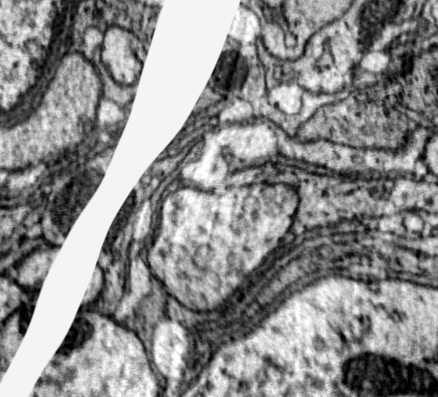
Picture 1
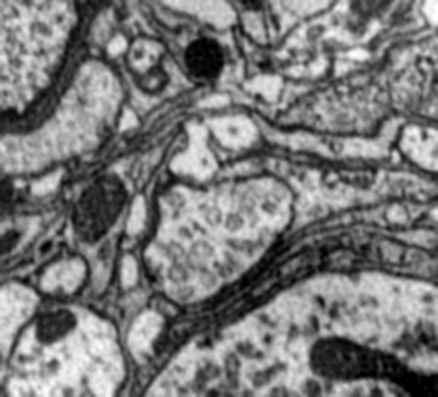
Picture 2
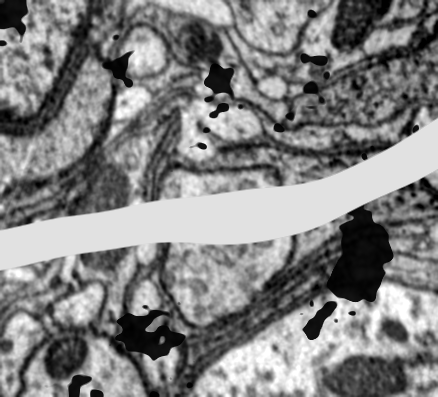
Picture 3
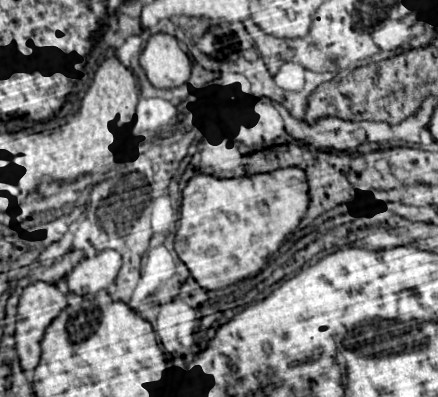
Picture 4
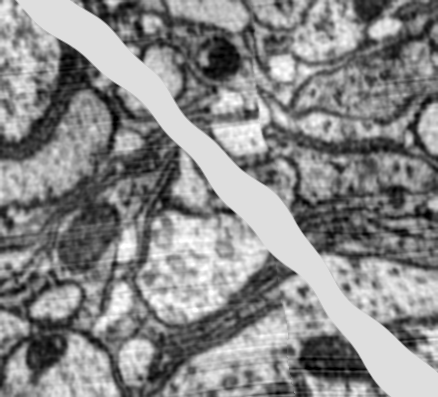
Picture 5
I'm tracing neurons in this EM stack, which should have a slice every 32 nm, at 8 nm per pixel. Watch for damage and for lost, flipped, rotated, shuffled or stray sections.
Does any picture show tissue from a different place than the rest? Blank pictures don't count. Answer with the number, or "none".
none

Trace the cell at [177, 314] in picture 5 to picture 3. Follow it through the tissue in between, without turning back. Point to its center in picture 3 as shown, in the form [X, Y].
[214, 267]

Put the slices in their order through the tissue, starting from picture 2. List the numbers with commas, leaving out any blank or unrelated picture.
2, 1, 5, 4, 3

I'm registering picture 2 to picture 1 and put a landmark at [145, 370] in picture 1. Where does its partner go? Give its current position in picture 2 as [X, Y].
[118, 358]

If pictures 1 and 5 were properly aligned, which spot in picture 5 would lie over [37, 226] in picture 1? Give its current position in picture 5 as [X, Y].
[47, 262]

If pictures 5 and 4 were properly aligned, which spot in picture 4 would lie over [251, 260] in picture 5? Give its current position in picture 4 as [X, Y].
[289, 215]

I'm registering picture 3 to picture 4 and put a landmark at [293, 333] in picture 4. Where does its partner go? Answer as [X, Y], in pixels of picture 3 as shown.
[276, 373]

